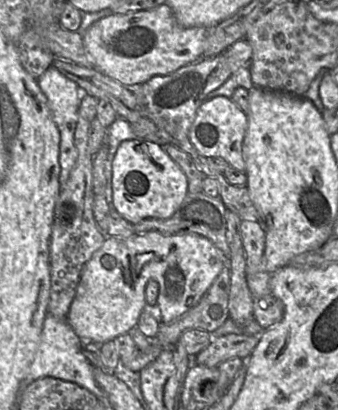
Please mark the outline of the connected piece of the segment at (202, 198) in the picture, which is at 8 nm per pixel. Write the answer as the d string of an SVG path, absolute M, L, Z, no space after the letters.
M204 192L197 194L188 193L175 213L167 219L146 218L133 224L136 233L146 233L155 231L164 235L178 235L186 233L196 233L209 239L218 249L220 249L228 264L230 248L226 239L226 206L221 198L210 197Z

